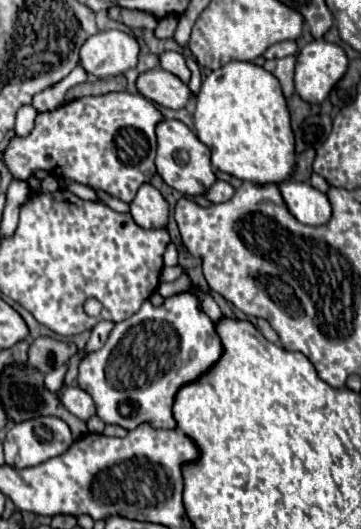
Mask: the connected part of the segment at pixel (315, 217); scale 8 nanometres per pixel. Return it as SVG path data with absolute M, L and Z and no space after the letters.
M286 179L278 183L278 189L282 193L282 199L288 207L288 211L306 225L324 225L330 215L330 203L324 193L314 189L310 183L300 183Z

